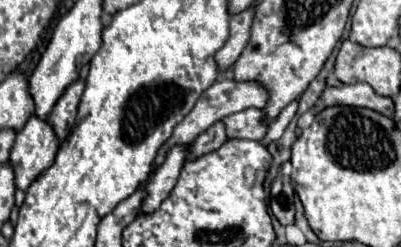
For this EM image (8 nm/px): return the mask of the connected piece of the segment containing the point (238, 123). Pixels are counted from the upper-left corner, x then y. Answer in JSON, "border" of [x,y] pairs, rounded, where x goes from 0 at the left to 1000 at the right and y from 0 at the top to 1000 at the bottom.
{"border":[[[616,437],[606,453],[561,470],[556,502],[566,526],[566,559],[596,559],[596,567],[651,567],[666,534],[666,510],[651,502],[651,445],[646,437]]]}

